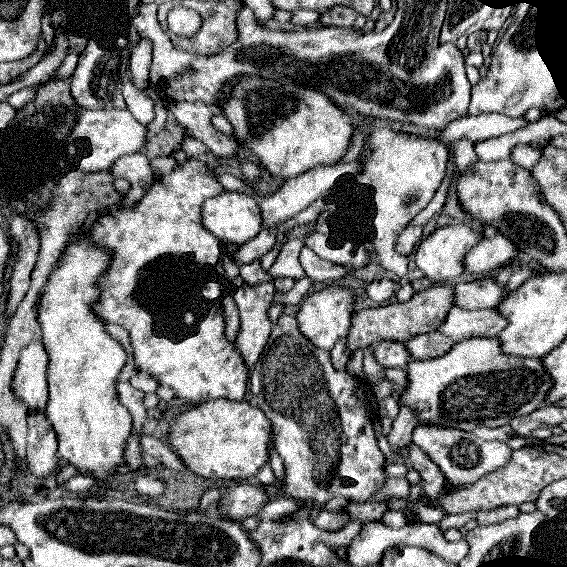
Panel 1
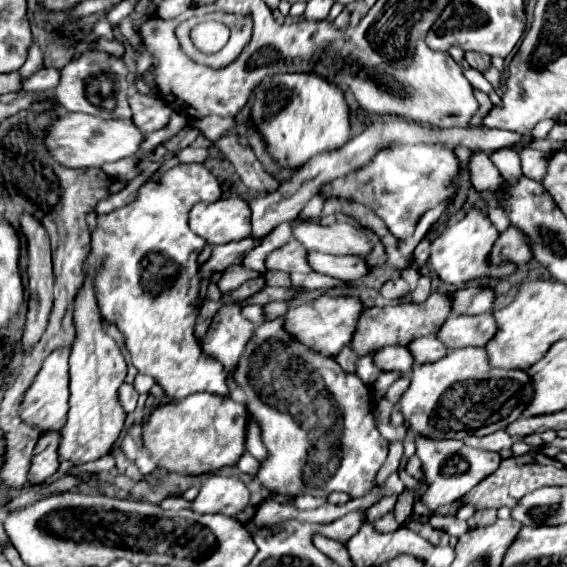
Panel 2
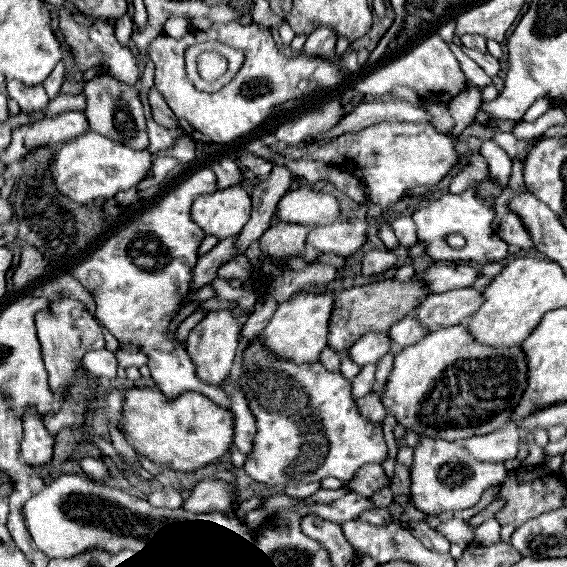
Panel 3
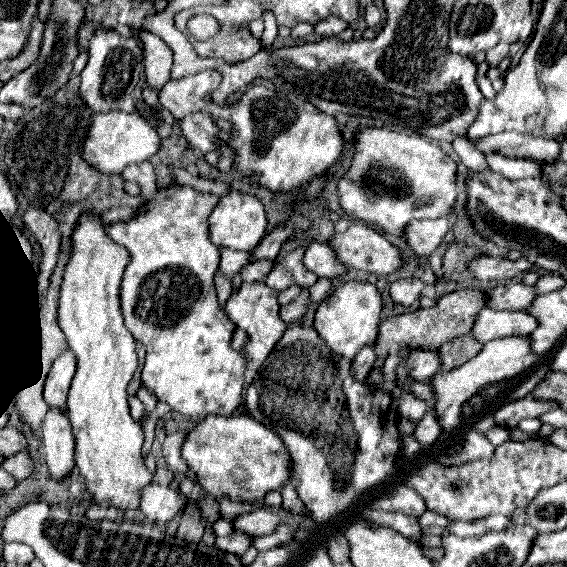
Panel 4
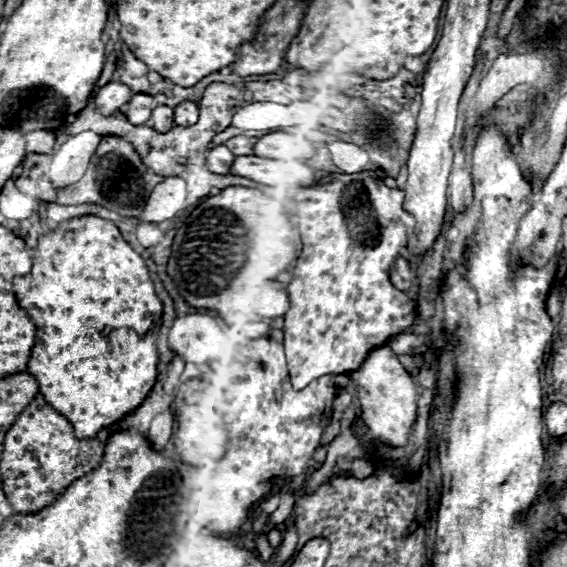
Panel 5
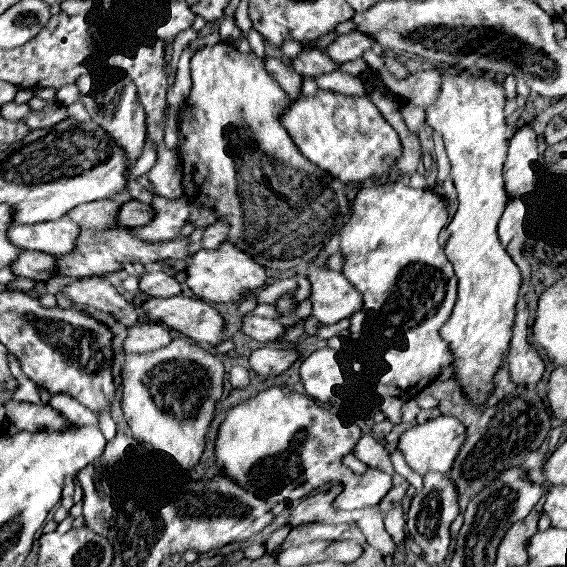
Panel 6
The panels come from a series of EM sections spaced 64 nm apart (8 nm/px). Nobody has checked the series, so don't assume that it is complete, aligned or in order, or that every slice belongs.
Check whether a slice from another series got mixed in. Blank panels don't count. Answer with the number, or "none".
5

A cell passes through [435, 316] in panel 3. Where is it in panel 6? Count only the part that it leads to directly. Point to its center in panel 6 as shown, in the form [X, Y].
[55, 236]

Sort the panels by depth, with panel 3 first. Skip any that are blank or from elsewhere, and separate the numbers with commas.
3, 2, 1, 4, 6

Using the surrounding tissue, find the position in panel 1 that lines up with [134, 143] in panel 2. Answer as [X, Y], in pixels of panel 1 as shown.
[131, 139]

